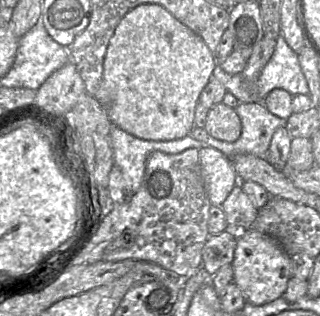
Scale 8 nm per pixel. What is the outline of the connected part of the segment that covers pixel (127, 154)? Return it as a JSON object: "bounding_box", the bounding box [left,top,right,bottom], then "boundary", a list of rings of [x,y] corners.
{"bounding_box":[110,123,207,199],"boundary":[[[112,123],[110,144],[113,151],[114,166],[117,166],[123,175],[128,199],[139,190],[144,177],[147,158],[152,152],[179,154],[189,148],[200,149],[207,146],[190,135],[169,141],[140,139]]]}

